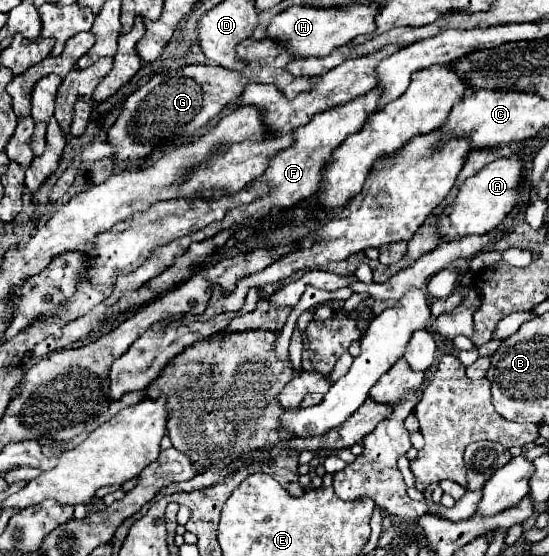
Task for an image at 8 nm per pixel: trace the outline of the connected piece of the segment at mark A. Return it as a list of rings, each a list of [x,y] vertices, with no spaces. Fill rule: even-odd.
[[[519,155],[495,159],[491,165],[485,165],[475,177],[469,177],[455,197],[453,205],[443,211],[443,239],[455,241],[465,235],[485,235],[495,229],[517,205],[519,185],[523,179],[523,161]]]

